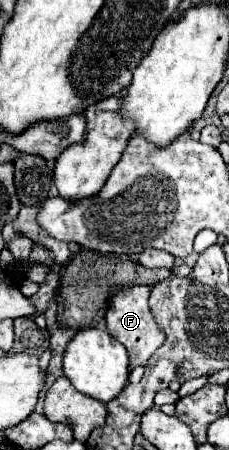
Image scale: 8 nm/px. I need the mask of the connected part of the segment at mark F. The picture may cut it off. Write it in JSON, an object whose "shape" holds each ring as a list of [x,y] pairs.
{"shape":[[[137,286],[137,288],[123,288],[121,292],[117,292],[111,300],[111,306],[105,314],[105,320],[107,320],[107,330],[109,334],[119,340],[127,352],[129,352],[129,362],[131,362],[131,368],[135,366],[145,366],[147,360],[153,356],[153,352],[165,342],[165,334],[163,334],[163,328],[153,320],[153,314],[149,310],[149,292],[151,288],[145,288],[145,286]]]}

